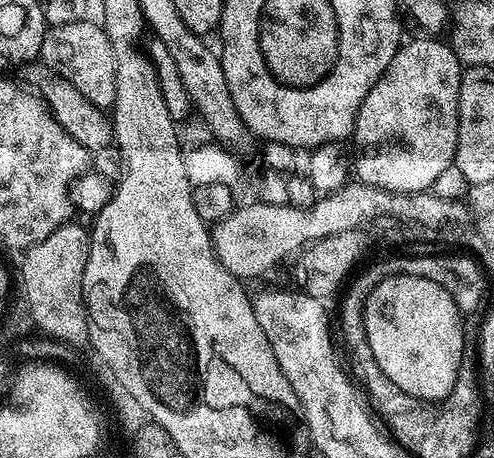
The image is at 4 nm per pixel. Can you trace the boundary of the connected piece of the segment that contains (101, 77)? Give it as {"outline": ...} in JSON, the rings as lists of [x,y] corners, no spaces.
{"outline":[[[86,18],[73,22],[71,26],[55,26],[46,31],[41,47],[40,63],[47,65],[55,74],[67,78],[87,102],[100,110],[112,109],[115,102],[115,74],[117,73],[117,55],[111,46],[109,36],[100,23],[92,24]]]}

